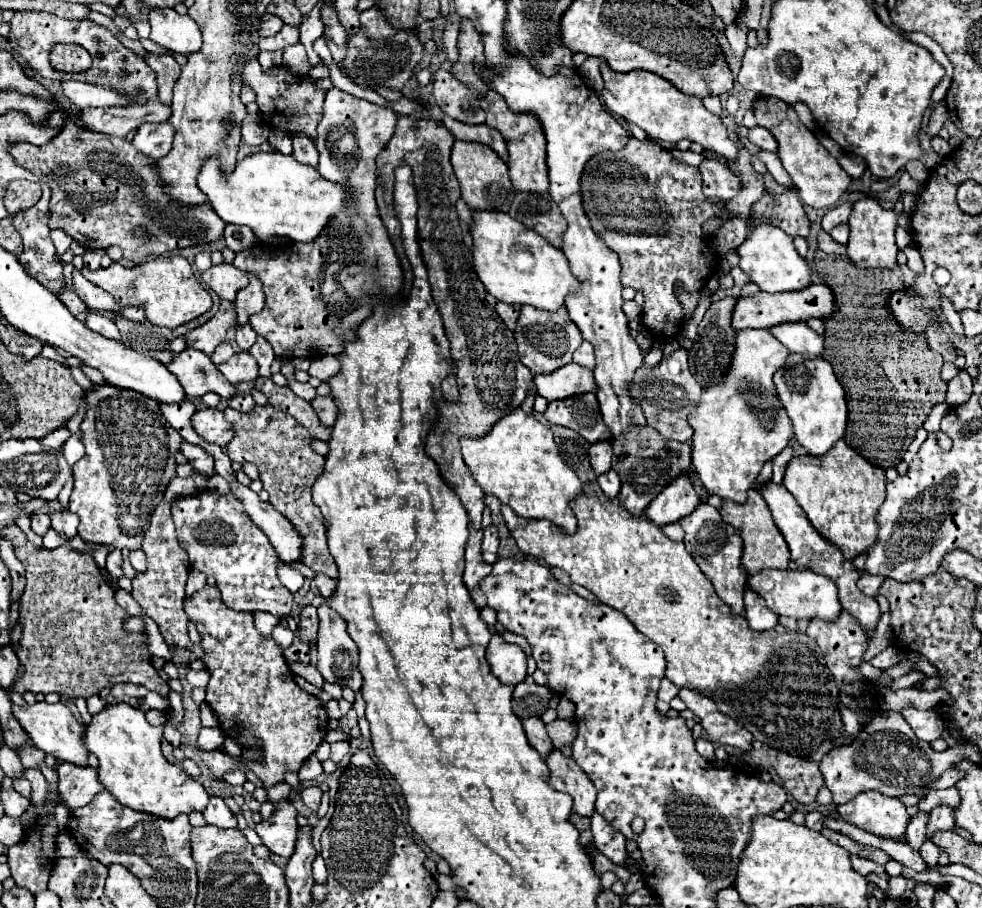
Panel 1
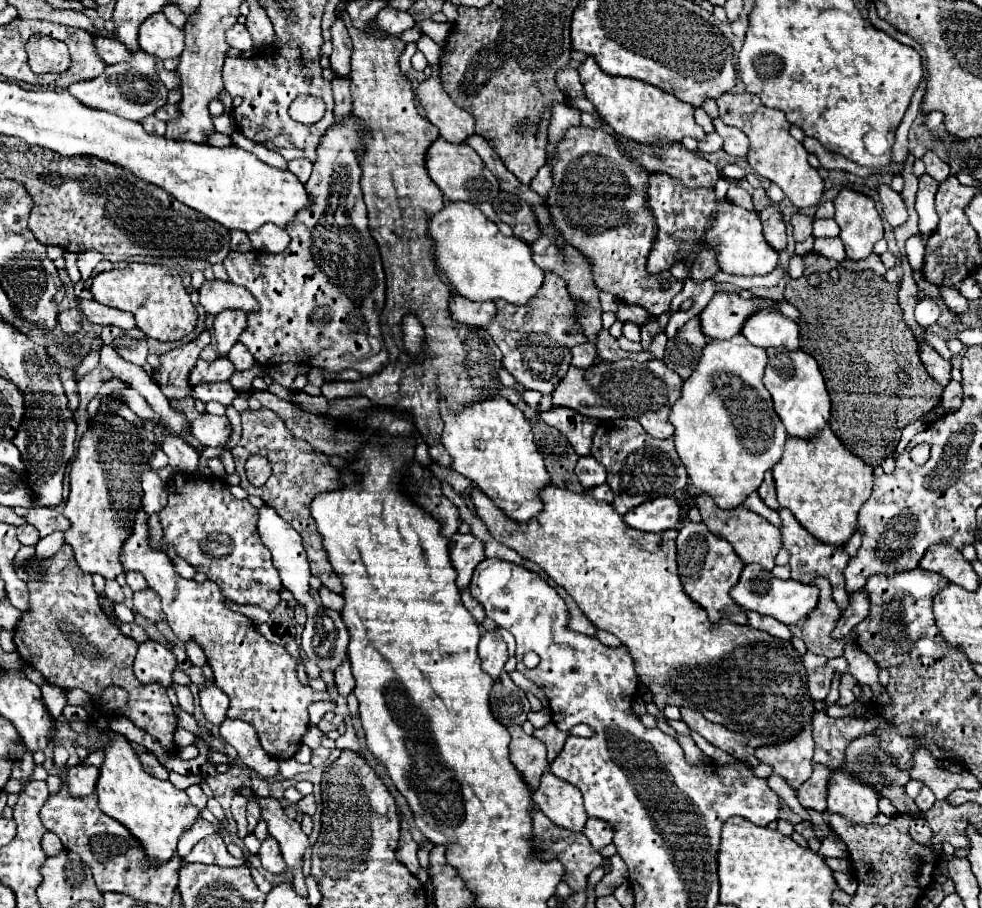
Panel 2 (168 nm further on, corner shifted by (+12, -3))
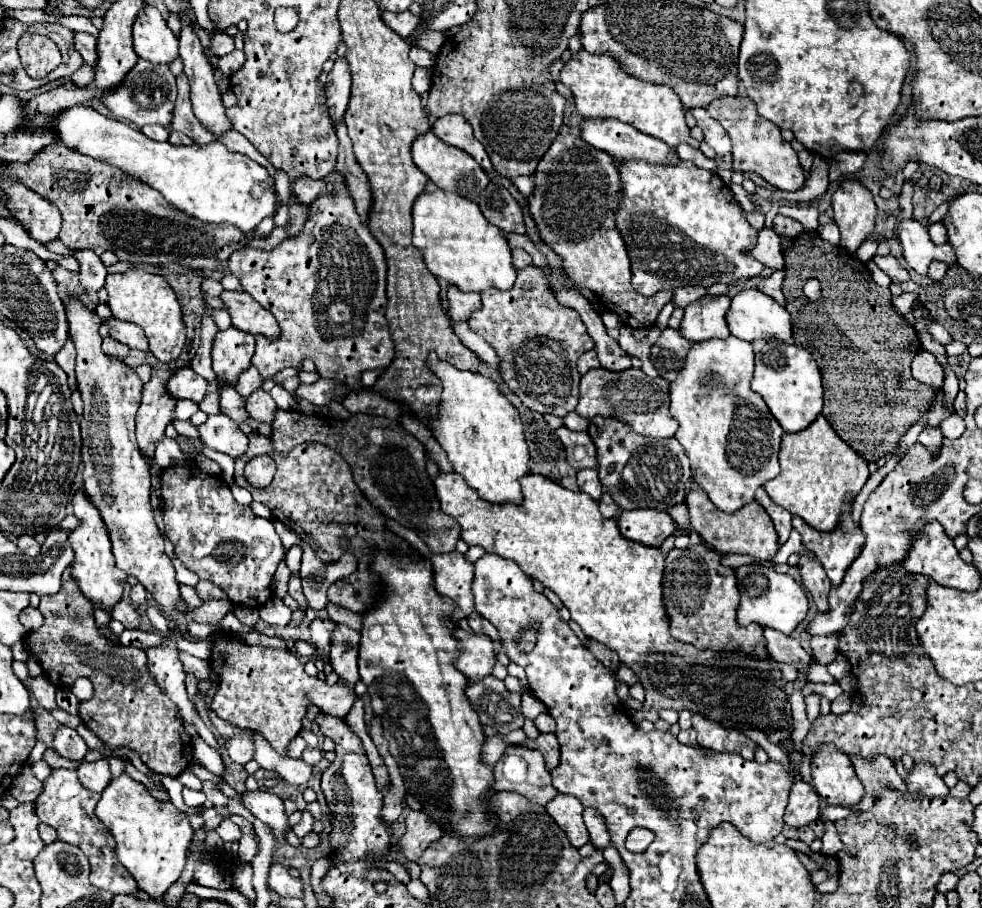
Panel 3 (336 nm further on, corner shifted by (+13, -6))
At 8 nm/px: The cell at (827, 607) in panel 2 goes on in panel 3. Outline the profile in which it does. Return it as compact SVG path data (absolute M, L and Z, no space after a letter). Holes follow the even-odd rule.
M799 554L797 568L799 568L799 574L801 574L803 588L813 596L813 602L815 602L817 610L825 612L829 608L827 594L831 590L831 582L827 580L827 574L825 574L823 566L819 564L819 560L809 558L807 554Z

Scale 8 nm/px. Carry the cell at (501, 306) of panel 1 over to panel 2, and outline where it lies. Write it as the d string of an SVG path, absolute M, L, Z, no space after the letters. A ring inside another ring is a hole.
M456 295L450 303L452 317L460 323L468 325L480 325L486 327L496 317L496 305L494 303L474 303L462 295Z

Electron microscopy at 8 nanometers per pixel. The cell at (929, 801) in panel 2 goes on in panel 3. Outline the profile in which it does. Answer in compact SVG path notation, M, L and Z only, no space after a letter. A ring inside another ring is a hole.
M913 764L913 768L907 772L905 784L911 794L925 794L925 796L949 794L949 786L943 782L941 776L937 776L931 764Z

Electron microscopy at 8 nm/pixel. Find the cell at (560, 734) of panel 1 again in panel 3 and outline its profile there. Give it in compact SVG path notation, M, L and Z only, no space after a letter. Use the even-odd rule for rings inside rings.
M541 734L537 740L531 742L531 748L537 748L547 764L547 770L553 770L559 764L559 742L555 734Z

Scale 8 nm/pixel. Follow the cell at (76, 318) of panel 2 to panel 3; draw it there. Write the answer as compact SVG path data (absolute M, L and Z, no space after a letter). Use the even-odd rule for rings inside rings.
M71 338L67 344L61 348L61 352L55 356L55 362L61 366L61 370L69 376L69 388L77 390L77 380L75 380L75 348Z

